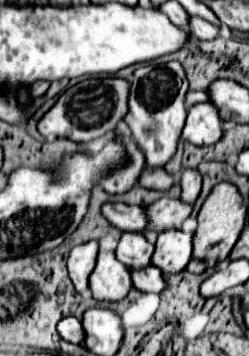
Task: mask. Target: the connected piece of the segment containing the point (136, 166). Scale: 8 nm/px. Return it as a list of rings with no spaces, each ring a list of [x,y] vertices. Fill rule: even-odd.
[[[123,137],[121,141],[125,143],[125,149],[127,149],[127,153],[131,157],[131,163],[121,167],[119,171],[111,173],[109,177],[101,179],[101,187],[111,195],[123,195],[123,193],[131,191],[137,185],[137,181],[139,181],[139,177],[141,177],[141,173],[145,169],[143,151],[135,145],[135,141],[131,137]]]

